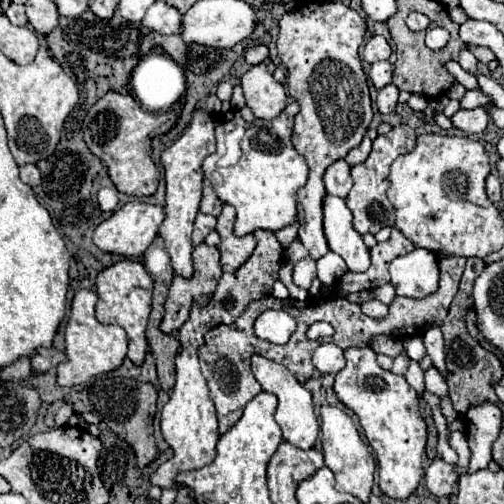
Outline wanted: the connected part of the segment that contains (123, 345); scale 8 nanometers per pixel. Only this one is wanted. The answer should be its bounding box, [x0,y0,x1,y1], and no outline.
[58,290,128,386]

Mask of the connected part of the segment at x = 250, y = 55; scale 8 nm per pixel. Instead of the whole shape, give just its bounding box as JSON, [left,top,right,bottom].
[246,44,268,64]

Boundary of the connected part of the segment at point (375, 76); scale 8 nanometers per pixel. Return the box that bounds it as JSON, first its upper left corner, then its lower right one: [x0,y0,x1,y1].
[370,62,394,90]

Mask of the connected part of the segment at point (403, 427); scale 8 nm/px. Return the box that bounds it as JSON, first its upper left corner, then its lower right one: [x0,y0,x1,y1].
[334,346,426,500]

